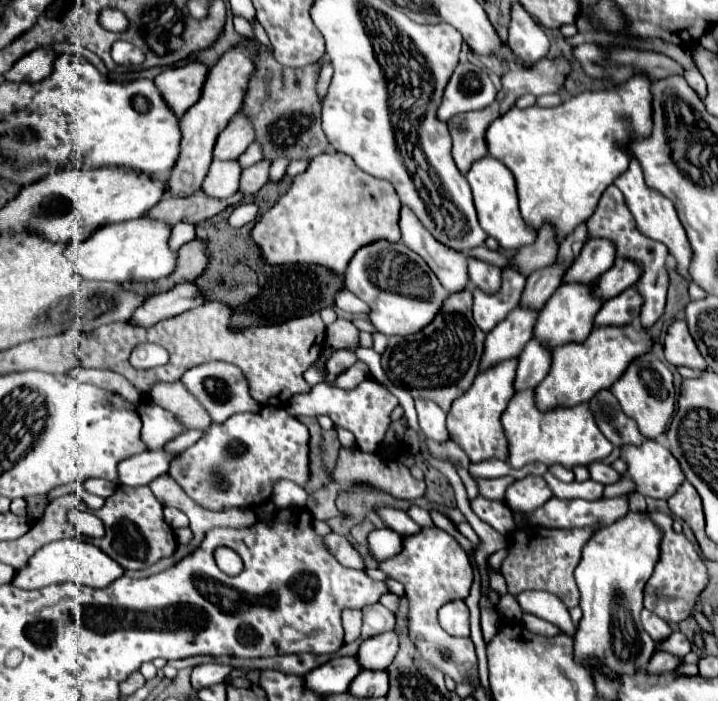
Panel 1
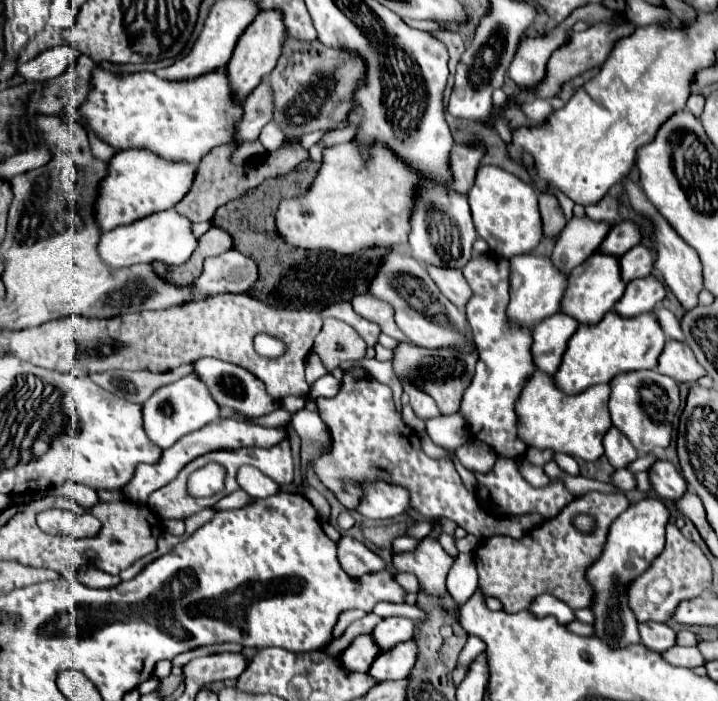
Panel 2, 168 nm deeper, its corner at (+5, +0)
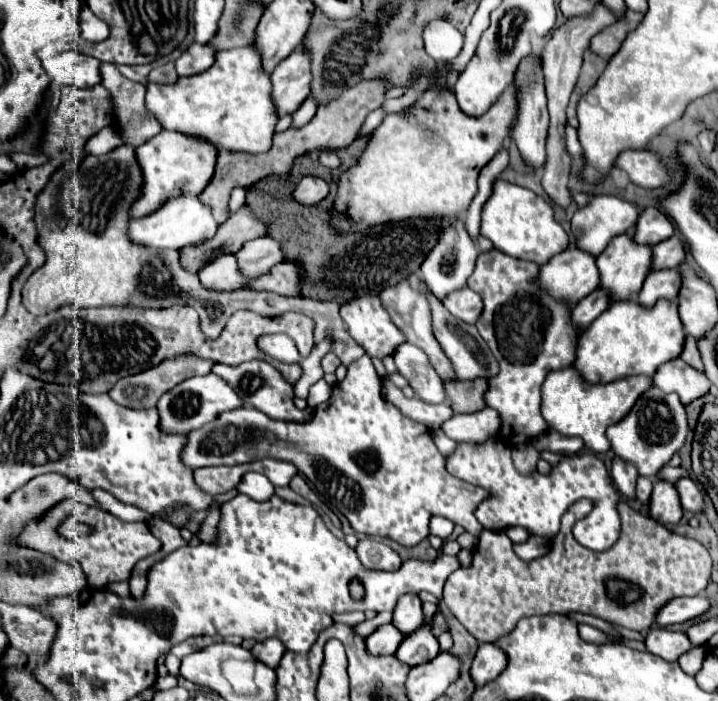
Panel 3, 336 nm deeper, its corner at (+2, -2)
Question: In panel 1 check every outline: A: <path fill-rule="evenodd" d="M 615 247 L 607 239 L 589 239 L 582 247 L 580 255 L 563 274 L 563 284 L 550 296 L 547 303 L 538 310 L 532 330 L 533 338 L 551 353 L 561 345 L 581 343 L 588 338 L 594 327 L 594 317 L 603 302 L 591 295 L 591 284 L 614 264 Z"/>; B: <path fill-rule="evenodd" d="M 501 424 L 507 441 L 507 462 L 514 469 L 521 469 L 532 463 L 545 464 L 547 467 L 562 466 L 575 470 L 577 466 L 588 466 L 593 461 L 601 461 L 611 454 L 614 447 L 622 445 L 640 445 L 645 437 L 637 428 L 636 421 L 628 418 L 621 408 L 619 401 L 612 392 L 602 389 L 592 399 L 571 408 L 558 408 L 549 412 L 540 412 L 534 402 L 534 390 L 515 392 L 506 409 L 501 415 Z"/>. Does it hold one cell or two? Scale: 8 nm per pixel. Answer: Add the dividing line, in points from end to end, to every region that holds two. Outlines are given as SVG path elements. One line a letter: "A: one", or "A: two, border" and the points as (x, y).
A: two, border (563, 284), (577, 283), (590, 284)
B: two, border (588, 402), (589, 411), (597, 428), (614, 446)

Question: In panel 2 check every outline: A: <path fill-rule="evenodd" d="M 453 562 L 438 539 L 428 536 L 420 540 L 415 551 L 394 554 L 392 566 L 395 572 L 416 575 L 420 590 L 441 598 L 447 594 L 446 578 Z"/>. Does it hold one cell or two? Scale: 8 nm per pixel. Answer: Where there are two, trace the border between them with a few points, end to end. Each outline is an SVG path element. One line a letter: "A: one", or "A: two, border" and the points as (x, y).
A: one

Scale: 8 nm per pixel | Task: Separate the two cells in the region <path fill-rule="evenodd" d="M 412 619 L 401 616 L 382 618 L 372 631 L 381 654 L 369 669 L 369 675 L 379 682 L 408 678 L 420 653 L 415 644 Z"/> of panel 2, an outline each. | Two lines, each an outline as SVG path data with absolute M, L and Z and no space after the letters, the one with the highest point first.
M401 616L382 618L372 631L376 644L381 648L381 652L388 651L394 645L414 639L413 631L415 623L412 619Z
M414 639L403 641L376 657L369 669L369 675L379 682L408 678L415 668L420 651Z

